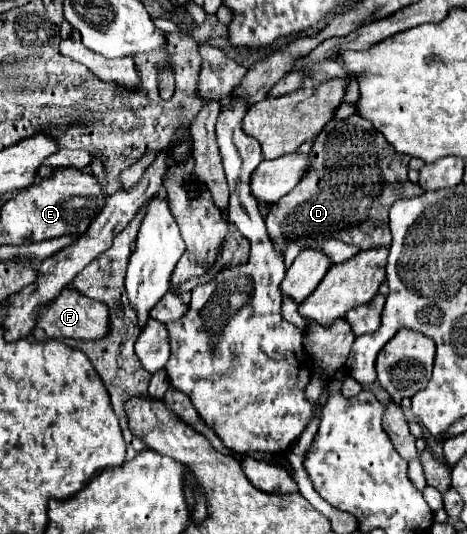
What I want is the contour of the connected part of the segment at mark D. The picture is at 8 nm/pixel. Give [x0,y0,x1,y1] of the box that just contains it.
[266,114,422,250]

